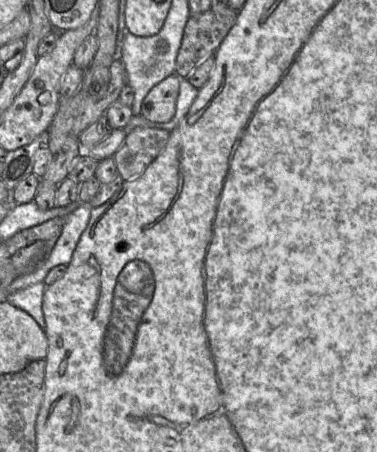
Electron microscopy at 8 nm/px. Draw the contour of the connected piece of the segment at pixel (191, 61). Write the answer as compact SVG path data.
M228 7L224 11L214 12L211 9L200 14L191 15L184 29L181 46L176 58L175 74L187 79L192 71L208 57L214 54L237 19L237 11Z

